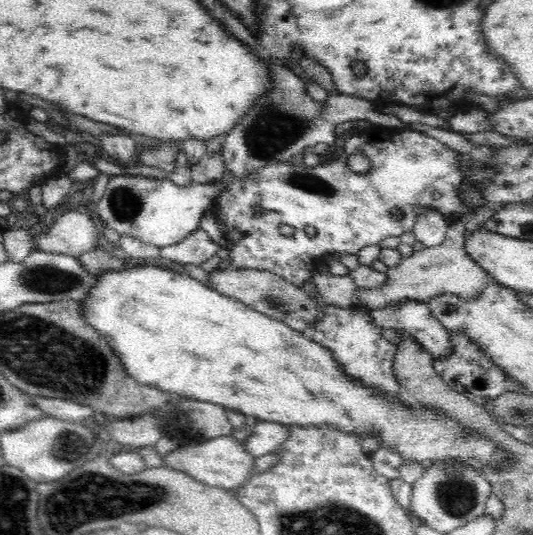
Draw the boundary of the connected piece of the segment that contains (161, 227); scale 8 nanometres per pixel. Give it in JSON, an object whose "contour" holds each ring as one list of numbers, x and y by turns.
{"contour":[[114,175,110,177,106,191,98,202,98,216,104,226,115,230,119,236,139,238,158,248,166,248,200,228,201,219,213,212,216,198,223,190,222,185,196,184,181,187,170,180,158,180,143,176]]}

